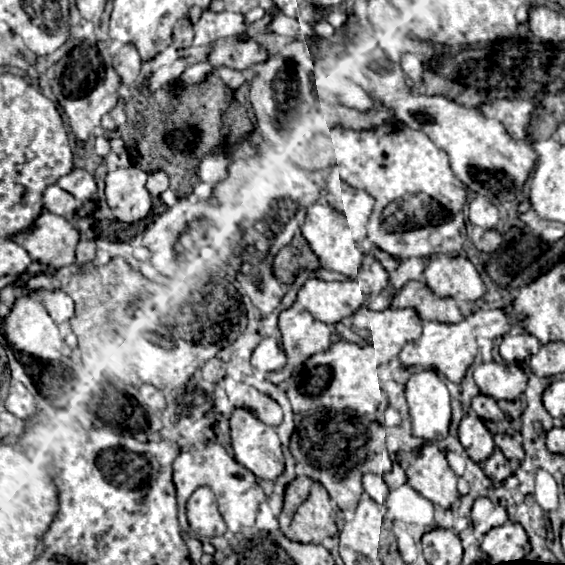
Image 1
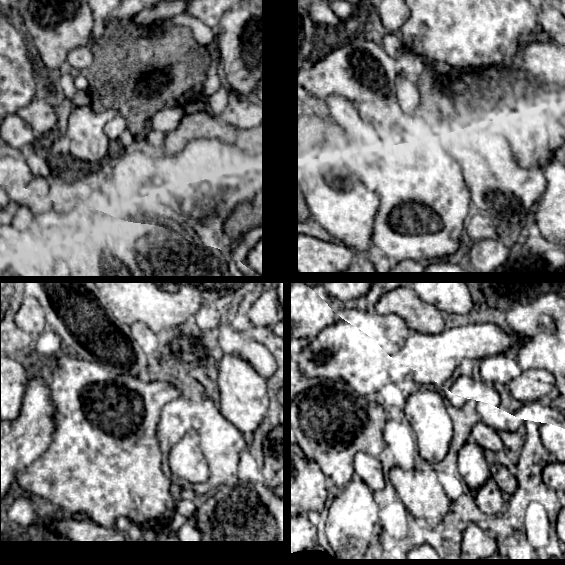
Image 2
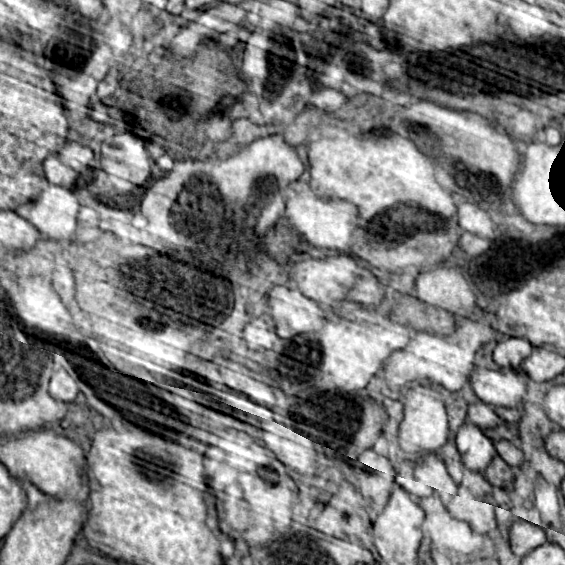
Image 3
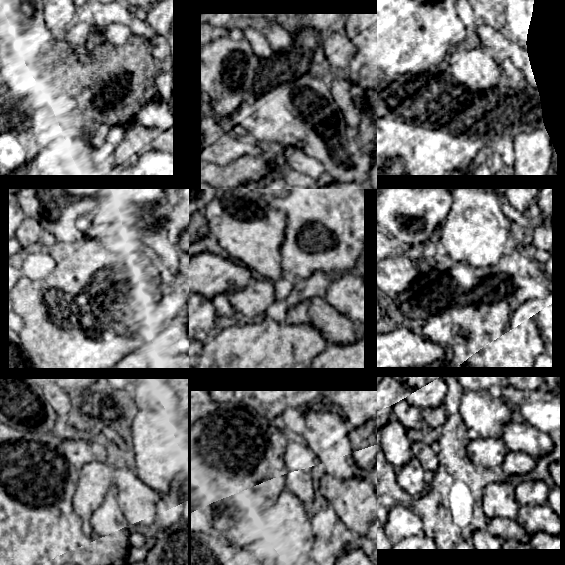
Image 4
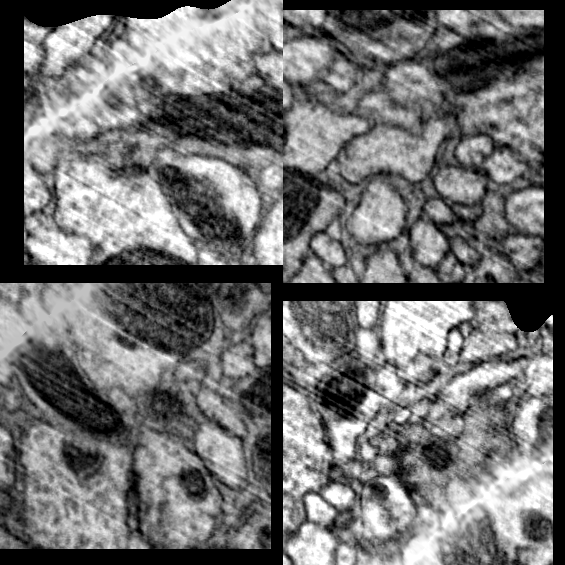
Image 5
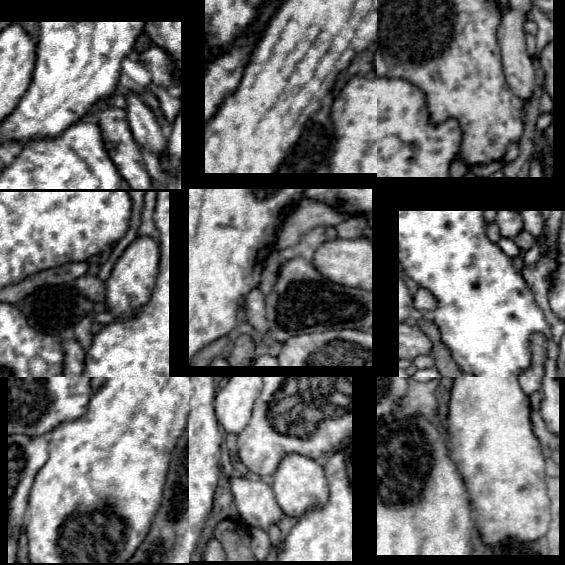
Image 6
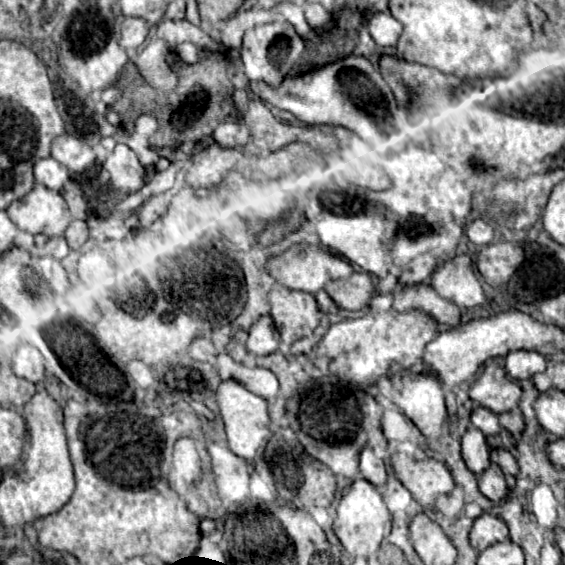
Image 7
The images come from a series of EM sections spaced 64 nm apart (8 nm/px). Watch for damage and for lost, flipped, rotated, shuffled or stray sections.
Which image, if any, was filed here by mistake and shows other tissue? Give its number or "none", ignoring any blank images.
6

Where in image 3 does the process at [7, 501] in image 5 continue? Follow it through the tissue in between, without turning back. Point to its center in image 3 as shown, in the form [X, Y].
[36, 500]

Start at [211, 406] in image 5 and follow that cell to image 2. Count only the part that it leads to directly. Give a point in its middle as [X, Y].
[235, 344]

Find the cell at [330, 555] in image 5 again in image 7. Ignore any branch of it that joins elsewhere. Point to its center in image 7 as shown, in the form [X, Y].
[44, 210]

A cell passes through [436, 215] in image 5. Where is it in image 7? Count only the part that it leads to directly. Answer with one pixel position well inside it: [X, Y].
[488, 422]

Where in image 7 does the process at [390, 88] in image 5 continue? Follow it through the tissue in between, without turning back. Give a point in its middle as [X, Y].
[455, 279]

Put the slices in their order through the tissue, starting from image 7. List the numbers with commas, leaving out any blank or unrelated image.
7, 4, 2, 1, 3, 5

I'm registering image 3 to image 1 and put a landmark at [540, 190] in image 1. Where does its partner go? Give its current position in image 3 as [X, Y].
[529, 193]

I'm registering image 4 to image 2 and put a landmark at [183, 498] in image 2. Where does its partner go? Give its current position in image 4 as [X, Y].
[131, 547]

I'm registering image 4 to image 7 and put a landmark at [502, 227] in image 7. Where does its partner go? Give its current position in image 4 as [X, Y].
[400, 241]

